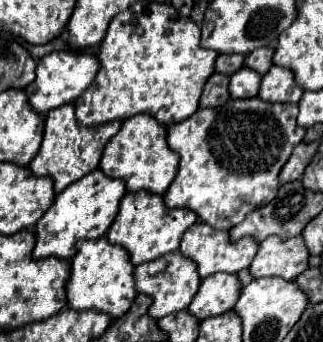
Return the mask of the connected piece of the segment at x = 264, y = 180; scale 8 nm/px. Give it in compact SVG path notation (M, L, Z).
M259 97L249 99L229 99L223 107L199 109L185 121L179 121L169 127L167 143L179 153L179 173L171 187L165 193L167 207L187 207L193 209L201 221L209 223L215 229L233 229L239 225L251 211L271 203L279 189L279 173L289 161L291 151L297 143L303 141L305 129L295 123L297 105L289 103L267 103Z

